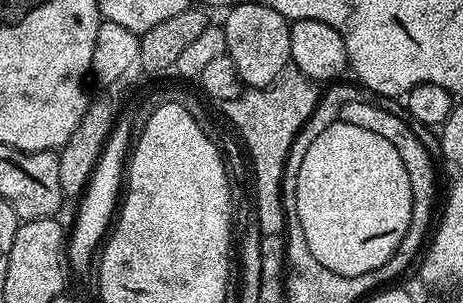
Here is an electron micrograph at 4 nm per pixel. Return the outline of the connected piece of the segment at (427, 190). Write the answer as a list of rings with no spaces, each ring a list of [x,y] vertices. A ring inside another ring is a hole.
[[[382,107],[379,109],[378,114],[375,115],[374,121],[372,128],[377,131],[379,136],[388,139],[388,143],[391,143],[392,147],[395,147],[396,151],[399,152],[400,159],[403,160],[404,169],[408,173],[409,182],[412,186],[412,219],[410,220],[408,231],[405,232],[400,247],[393,253],[392,258],[386,262],[388,265],[402,265],[402,268],[408,271],[417,260],[434,223],[432,215],[436,201],[436,169],[427,147],[414,133],[412,129],[414,127],[404,117],[402,119],[398,114]]]

